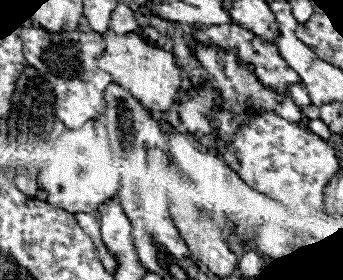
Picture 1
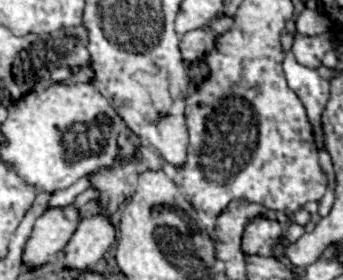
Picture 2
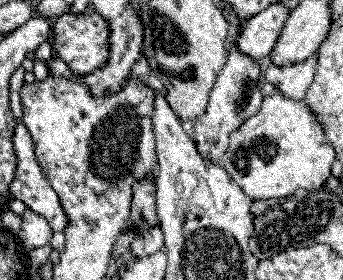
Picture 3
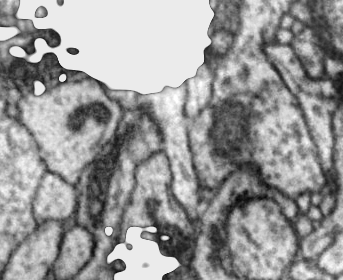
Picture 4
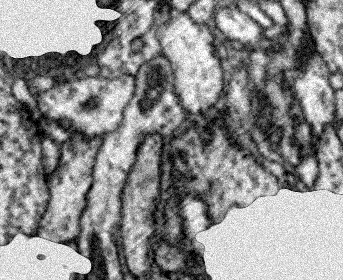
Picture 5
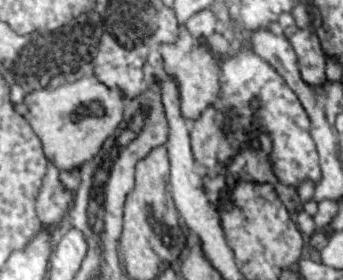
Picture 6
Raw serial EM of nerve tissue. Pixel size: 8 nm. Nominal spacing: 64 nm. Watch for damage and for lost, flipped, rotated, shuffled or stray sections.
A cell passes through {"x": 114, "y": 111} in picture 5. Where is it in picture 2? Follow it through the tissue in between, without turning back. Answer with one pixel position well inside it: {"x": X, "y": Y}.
{"x": 36, "y": 133}

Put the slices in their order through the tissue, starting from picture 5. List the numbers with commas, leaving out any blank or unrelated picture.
5, 1, 6, 4, 3, 2

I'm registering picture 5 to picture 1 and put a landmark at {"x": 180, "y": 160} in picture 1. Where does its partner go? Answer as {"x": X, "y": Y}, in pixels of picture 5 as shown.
{"x": 173, "y": 164}

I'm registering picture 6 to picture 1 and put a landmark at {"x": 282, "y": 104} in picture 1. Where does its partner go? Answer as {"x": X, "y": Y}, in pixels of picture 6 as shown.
{"x": 288, "y": 176}

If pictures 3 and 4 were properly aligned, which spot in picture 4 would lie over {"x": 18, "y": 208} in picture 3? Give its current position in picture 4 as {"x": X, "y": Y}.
{"x": 325, "y": 72}

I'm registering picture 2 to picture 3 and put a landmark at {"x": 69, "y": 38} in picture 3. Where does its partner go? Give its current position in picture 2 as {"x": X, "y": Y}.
{"x": 274, "y": 242}

